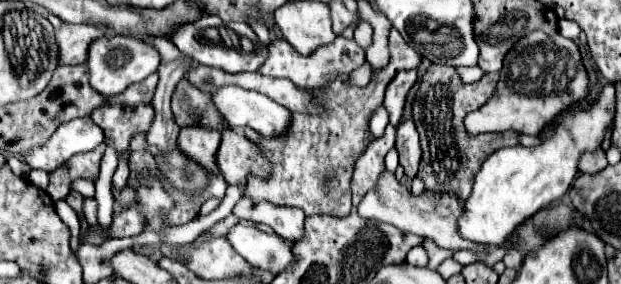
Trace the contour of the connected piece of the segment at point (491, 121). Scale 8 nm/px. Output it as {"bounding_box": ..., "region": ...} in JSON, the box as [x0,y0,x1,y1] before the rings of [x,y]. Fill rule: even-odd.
{"bounding_box":[465,30,589,136],"region":[[[537,30],[537,32],[521,38],[511,48],[511,52],[505,56],[501,78],[499,78],[499,84],[497,84],[493,98],[485,106],[481,106],[479,110],[473,110],[469,116],[465,116],[465,128],[469,134],[475,134],[475,136],[485,134],[485,132],[505,132],[505,130],[515,130],[519,134],[539,136],[547,124],[551,124],[563,110],[585,100],[587,94],[589,94],[589,76],[587,76],[587,70],[581,62],[581,54],[579,54],[577,44],[561,34],[547,36],[545,32]]]}

